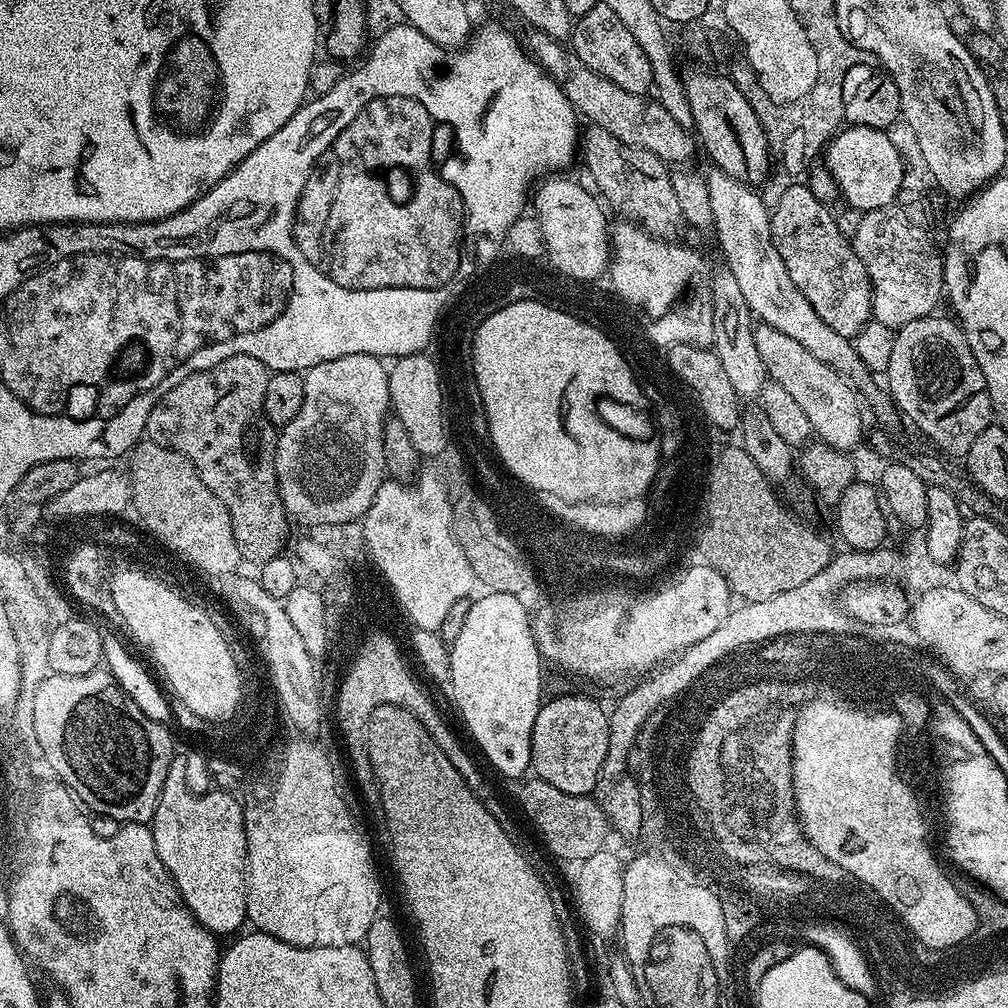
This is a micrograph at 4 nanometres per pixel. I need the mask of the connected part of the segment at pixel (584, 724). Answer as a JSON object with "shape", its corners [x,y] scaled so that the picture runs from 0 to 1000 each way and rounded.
{"shape":[[[552,690],[549,694],[541,693],[534,704],[534,712],[530,712],[530,724],[528,725],[528,760],[527,765],[531,773],[546,776],[553,784],[559,784],[562,788],[570,790],[582,790],[590,787],[591,777],[593,776],[593,764],[597,764],[597,755],[601,752],[603,743],[603,706],[591,694],[586,694],[583,690]]]}

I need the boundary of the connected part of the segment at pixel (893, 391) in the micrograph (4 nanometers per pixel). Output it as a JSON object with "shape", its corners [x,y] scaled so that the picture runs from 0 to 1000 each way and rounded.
{"shape":[[[933,313],[916,313],[888,326],[887,347],[883,351],[883,363],[879,370],[881,389],[885,392],[884,400],[895,410],[896,416],[901,416],[915,432],[922,433],[938,453],[956,454],[966,435],[970,435],[970,431],[974,431],[974,427],[985,420],[986,410],[978,375],[974,375],[974,367],[958,339],[958,331],[947,316],[939,317]]]}

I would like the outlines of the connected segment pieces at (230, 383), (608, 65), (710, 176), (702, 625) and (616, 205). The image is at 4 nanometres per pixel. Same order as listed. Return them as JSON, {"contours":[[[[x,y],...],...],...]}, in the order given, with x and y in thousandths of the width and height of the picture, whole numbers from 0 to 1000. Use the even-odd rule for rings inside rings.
{"contours":[[[[229,353],[228,355],[224,355],[204,367],[193,369],[185,375],[181,375],[181,379],[177,379],[177,383],[173,383],[173,387],[166,389],[166,391],[155,400],[153,407],[149,407],[145,426],[146,436],[150,438],[150,439],[160,440],[166,444],[172,444],[174,448],[181,449],[196,466],[200,478],[204,478],[204,482],[217,494],[220,502],[224,502],[224,506],[228,510],[230,525],[232,526],[232,538],[236,538],[236,546],[243,557],[254,556],[253,558],[261,558],[279,551],[279,549],[283,547],[282,539],[286,536],[286,520],[288,521],[287,510],[280,502],[278,487],[274,481],[274,435],[276,425],[275,422],[266,418],[262,410],[264,379],[266,378],[267,372],[266,365],[260,359],[256,359],[256,355],[248,355],[247,353]]],[[[598,2],[591,3],[570,21],[565,47],[577,62],[581,62],[581,65],[585,65],[585,69],[589,69],[589,73],[609,81],[609,85],[617,85],[617,89],[625,93],[638,95],[648,86],[646,65],[641,54],[616,19]]],[[[706,165],[703,168],[702,171],[699,170],[698,176],[704,195],[704,208],[708,213],[708,235],[710,234],[718,252],[717,259],[727,269],[732,285],[735,286],[736,296],[740,298],[746,312],[755,320],[764,322],[795,340],[808,355],[824,362],[844,378],[857,378],[861,375],[861,368],[851,354],[846,338],[820,323],[799,293],[792,288],[792,284],[785,279],[784,270],[768,244],[763,224],[765,211],[761,201],[758,202],[745,184],[724,177],[712,166]]],[[[688,558],[672,571],[665,572],[655,584],[647,583],[632,591],[627,584],[630,582],[616,581],[611,577],[602,581],[604,583],[587,583],[584,587],[575,587],[568,595],[552,595],[542,600],[533,611],[531,608],[528,627],[536,642],[537,652],[543,658],[545,655],[550,662],[560,667],[568,667],[571,671],[588,671],[591,675],[627,671],[630,667],[639,669],[658,660],[680,643],[688,641],[688,637],[696,637],[696,633],[720,617],[722,608],[728,603],[728,588],[720,573],[711,564],[705,564],[694,558]]],[[[590,125],[578,128],[577,159],[589,171],[590,180],[596,189],[595,194],[601,202],[603,197],[602,205],[608,211],[616,210],[620,219],[631,222],[656,238],[670,239],[674,235],[671,233],[675,226],[680,225],[677,204],[673,204],[673,196],[667,184],[667,171],[659,160],[654,159],[647,151],[625,145],[609,137],[609,133]]]]}

